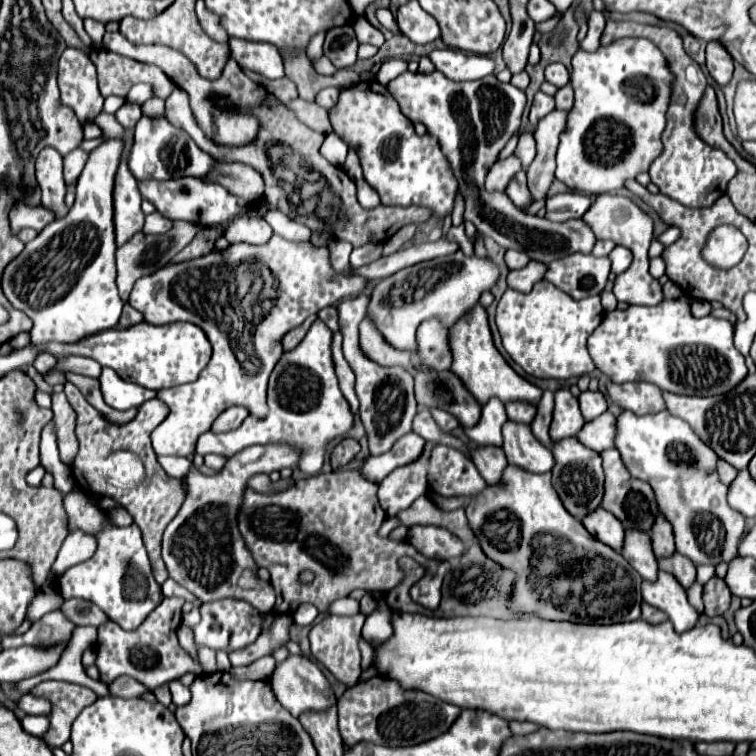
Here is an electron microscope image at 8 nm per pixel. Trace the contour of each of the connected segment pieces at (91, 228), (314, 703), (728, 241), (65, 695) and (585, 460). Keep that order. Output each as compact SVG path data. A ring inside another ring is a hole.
M105 138L93 148L77 182L75 204L63 218L47 224L35 240L27 242L23 252L3 270L3 294L33 320L31 344L69 344L119 322L123 302L115 286L113 184L121 154L123 140Z
M289 654L283 662L277 662L273 674L269 676L269 682L271 682L271 688L275 690L275 698L293 716L299 716L305 710L325 710L325 708L329 708L329 706L333 706L337 702L335 694L333 694L333 690L329 686L329 682L327 682L327 678L305 656L293 656L293 654Z
M725 224L717 226L709 234L701 250L701 256L703 260L707 260L707 264L715 268L733 268L735 264L741 262L745 250L747 250L745 236L735 226Z
M47 680L37 684L31 694L47 696L53 704L49 714L51 726L45 734L45 742L49 746L63 746L69 740L69 730L73 720L81 714L81 710L97 700L97 694L85 686L71 684L71 682L57 682Z
M575 438L571 440L559 440L559 444L553 446L553 456L555 456L555 468L551 470L553 486L567 508L567 512L575 518L583 518L587 512L595 510L601 506L603 498L603 468L601 468L601 456L597 452L591 452L583 444L579 444Z

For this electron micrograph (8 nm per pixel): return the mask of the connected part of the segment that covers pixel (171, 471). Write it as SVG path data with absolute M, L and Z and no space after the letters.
M161 456L159 464L167 472L167 476L171 476L171 478L183 478L191 468L191 460L179 458L179 456Z

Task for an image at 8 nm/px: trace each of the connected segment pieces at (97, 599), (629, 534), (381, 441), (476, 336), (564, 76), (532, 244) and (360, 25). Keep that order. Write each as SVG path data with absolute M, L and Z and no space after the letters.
M69 492L63 496L63 504L69 516L69 530L81 528L83 532L89 532L97 538L99 546L97 552L77 564L71 566L65 574L57 578L59 594L67 598L83 598L93 604L97 604L113 622L117 622L123 630L135 630L151 610L155 610L161 600L165 598L161 592L161 586L155 582L151 574L151 564L143 546L141 530L137 524L131 524L127 528L117 528L109 524L101 512L99 506L91 504L87 494L83 492Z
M625 530L625 542L623 542L623 552L625 560L641 574L645 580L655 580L657 578L657 560L651 548L651 538L647 532L635 532L635 530Z
M367 294L341 300L337 306L337 314L339 314L339 332L343 336L343 356L349 362L351 370L355 372L355 394L359 400L359 416L363 420L367 440L371 442L369 454L379 456L379 454L389 452L391 446L403 434L411 432L411 420L417 412L417 402L413 394L413 376L407 370L377 366L375 362L365 358L363 352L359 350L357 328L359 328L359 322L367 314L367 302L369 302Z
M477 304L473 310L465 312L463 318L459 318L451 326L451 356L453 356L451 370L463 380L463 384L473 392L473 396L481 404L485 404L493 396L497 396L501 402L525 400L525 402L531 402L531 404L537 404L539 398L541 398L541 388L537 388L535 384L521 378L505 362L505 358L497 352L493 338L491 338L489 324L487 324L487 312L481 304Z
M555 62L555 64L547 66L547 70L545 70L545 80L551 82L553 86L557 86L557 88L563 88L563 86L569 82L569 72L567 72L567 68L565 68L563 64Z
M407 70L391 80L387 90L399 102L401 112L409 120L425 124L429 134L439 138L441 150L451 162L459 190L465 196L465 220L471 220L483 236L493 238L503 248L525 252L531 260L543 264L575 252L589 254L593 250L595 236L583 220L557 224L539 216L527 216L511 204L505 192L489 194L483 188L487 170L497 160L499 150L503 150L507 140L521 126L521 114L525 108L523 90L499 82L495 76L485 76L473 82L451 82L437 70L431 74L413 74Z
M363 16L355 18L353 28L355 28L355 34L357 34L359 44L373 44L373 46L381 46L381 44L385 42L383 34L381 34L375 26L371 26Z

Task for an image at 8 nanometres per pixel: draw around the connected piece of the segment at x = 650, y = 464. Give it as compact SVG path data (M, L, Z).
M623 410L617 416L617 434L615 434L615 448L621 454L623 464L627 466L629 474L637 480L645 480L651 484L655 492L655 500L663 516L671 522L675 534L675 548L679 554L693 560L693 564L719 564L731 562L737 556L739 538L745 528L745 518L727 504L727 486L719 480L715 472L717 454L695 436L689 424L677 416L671 416L667 410L651 414L651 416L637 416L629 410Z

